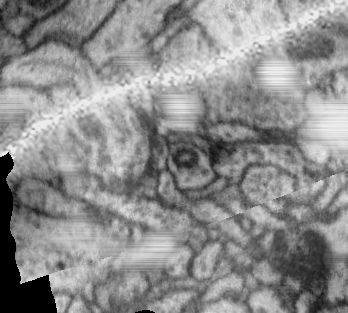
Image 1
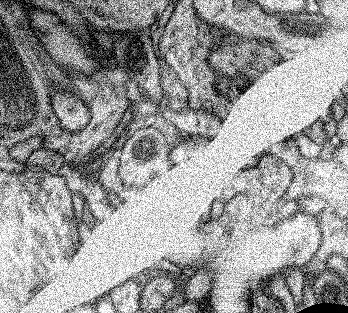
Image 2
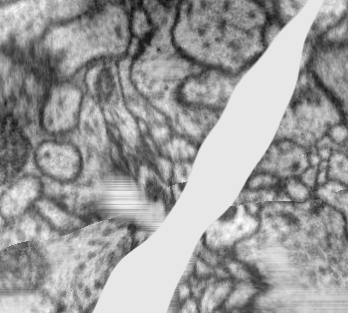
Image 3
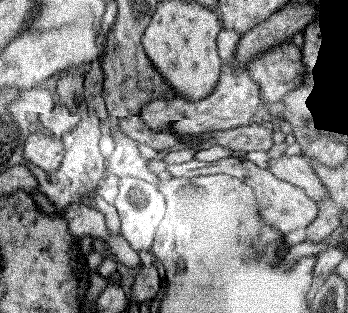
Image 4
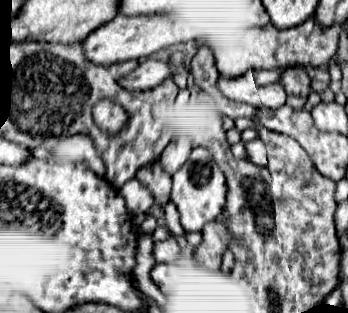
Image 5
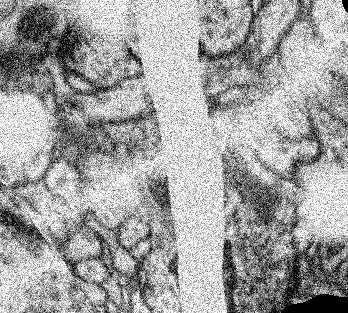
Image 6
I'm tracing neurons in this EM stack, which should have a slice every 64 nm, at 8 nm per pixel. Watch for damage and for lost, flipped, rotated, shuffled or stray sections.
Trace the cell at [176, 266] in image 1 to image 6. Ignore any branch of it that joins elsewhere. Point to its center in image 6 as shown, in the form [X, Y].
[93, 270]

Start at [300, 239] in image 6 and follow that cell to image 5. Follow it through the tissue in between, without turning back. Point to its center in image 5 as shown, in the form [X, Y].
[346, 211]

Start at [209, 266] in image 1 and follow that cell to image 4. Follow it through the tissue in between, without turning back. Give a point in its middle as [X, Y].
[149, 282]

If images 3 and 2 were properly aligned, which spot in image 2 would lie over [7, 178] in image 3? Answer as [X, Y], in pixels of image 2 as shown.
[19, 129]

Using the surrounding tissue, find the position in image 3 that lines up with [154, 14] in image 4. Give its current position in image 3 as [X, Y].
[182, 6]

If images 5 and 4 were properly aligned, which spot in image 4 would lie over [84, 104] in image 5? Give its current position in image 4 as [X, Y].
[16, 142]

